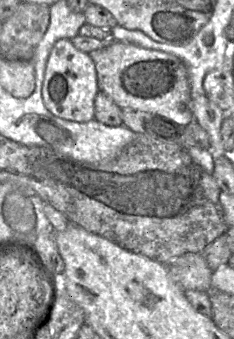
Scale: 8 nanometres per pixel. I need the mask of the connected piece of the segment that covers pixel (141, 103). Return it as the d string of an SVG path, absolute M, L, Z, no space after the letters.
M118 41L106 48L92 51L90 56L96 66L99 91L108 95L119 107L154 113L181 126L186 126L194 120L187 68L175 55Z

